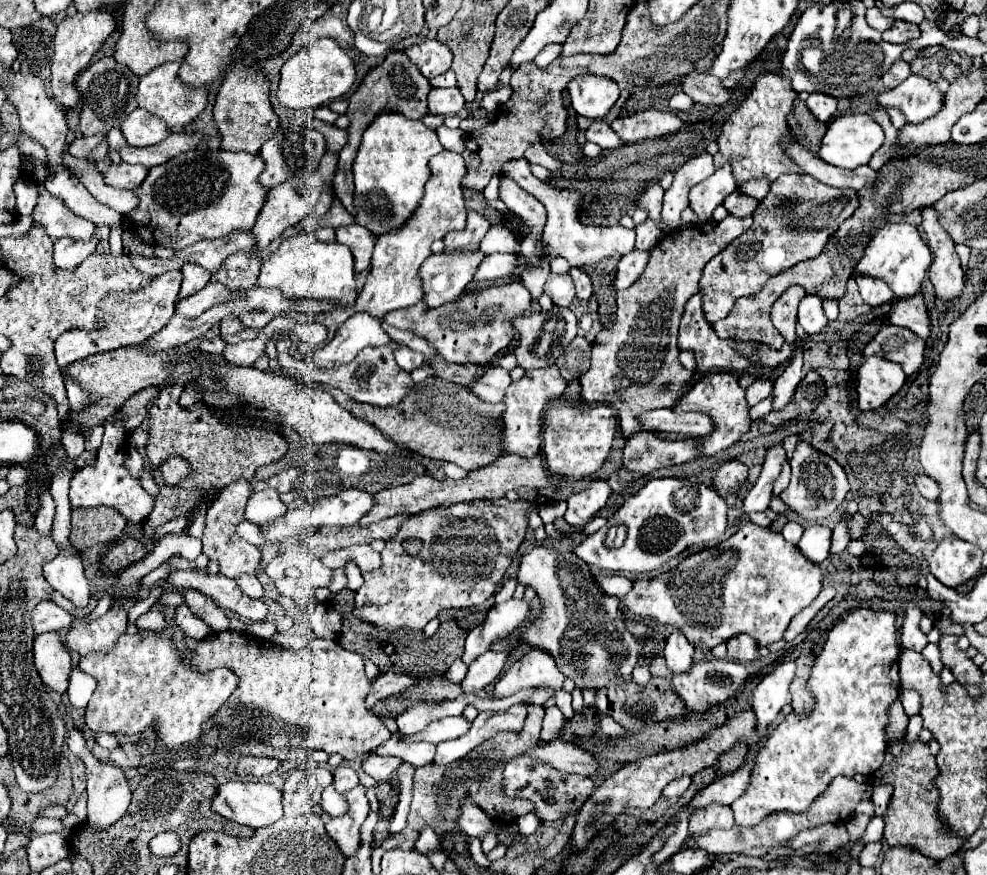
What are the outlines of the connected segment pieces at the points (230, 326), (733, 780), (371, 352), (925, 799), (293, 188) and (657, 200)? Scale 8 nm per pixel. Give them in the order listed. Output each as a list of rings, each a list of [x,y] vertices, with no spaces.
[[[229,315],[229,317],[225,317],[225,319],[219,323],[219,329],[221,329],[221,335],[239,335],[245,327],[243,327],[243,323],[239,321],[239,317]]]
[[[749,755],[747,761],[743,763],[743,767],[727,777],[715,779],[711,785],[707,785],[705,789],[701,789],[693,799],[691,799],[691,809],[701,809],[705,805],[717,803],[717,805],[731,805],[737,797],[743,795],[743,791],[749,785],[749,777],[755,765],[755,755]]]
[[[287,337],[277,341],[277,351],[279,351],[279,363],[281,367],[289,373],[289,377],[293,381],[303,381],[303,383],[311,383],[311,385],[329,385],[329,387],[337,387],[343,393],[347,393],[351,399],[359,401],[359,403],[369,403],[375,407],[391,407],[397,405],[399,401],[403,401],[409,393],[409,389],[413,389],[413,379],[411,373],[399,369],[399,365],[393,359],[393,351],[389,349],[389,345],[379,345],[379,347],[367,347],[363,351],[359,351],[359,355],[347,363],[347,365],[339,365],[333,369],[317,369],[315,365],[309,365],[301,359],[293,359],[287,353]]]
[[[897,699],[889,709],[889,727],[887,735],[891,737],[885,753],[883,767],[871,775],[871,783],[875,785],[893,785],[893,795],[889,807],[883,815],[885,821],[885,841],[889,847],[911,847],[927,857],[945,859],[961,849],[967,841],[965,837],[951,837],[947,829],[943,829],[943,821],[939,821],[939,789],[935,789],[935,777],[939,773],[935,765],[935,757],[929,753],[929,747],[923,745],[919,739],[915,743],[905,741],[909,717],[903,713],[901,699]]]
[[[323,155],[319,169],[311,177],[307,177],[307,179],[291,179],[291,181],[285,181],[285,183],[273,187],[269,191],[269,195],[267,195],[267,205],[263,205],[255,225],[251,229],[251,233],[255,235],[255,247],[259,251],[267,249],[267,245],[273,239],[277,239],[287,227],[297,225],[301,219],[311,215],[315,205],[317,205],[317,201],[319,201],[319,197],[321,197],[323,181],[331,179],[335,175],[335,171],[337,171],[337,155]]]
[[[655,183],[655,185],[651,185],[639,199],[637,199],[637,207],[641,207],[641,209],[645,209],[647,211],[647,217],[651,219],[651,221],[655,221],[655,225],[659,225],[659,229],[661,231],[665,231],[665,223],[663,223],[663,219],[661,219],[661,201],[663,201],[663,187],[659,185],[659,183]]]

